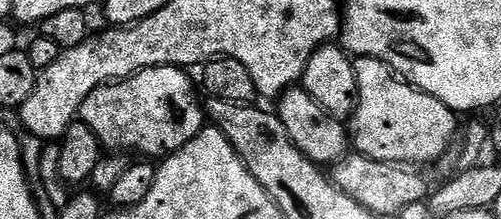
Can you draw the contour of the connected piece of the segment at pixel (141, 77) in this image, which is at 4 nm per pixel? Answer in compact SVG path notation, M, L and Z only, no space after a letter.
M160 65L139 71L133 77L126 77L124 81L100 85L95 91L91 91L91 95L87 95L79 114L80 120L85 122L106 150L138 149L146 158L164 159L195 139L195 135L201 132L207 121L202 102L197 102L193 81L185 73L188 72L176 65Z

